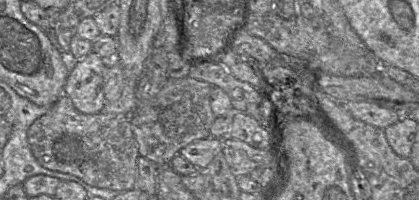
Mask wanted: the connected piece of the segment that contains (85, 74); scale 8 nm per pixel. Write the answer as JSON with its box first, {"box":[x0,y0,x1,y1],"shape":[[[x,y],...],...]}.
{"box":[64,51,105,114],"shape":[[[93,51],[70,64],[64,95],[71,99],[79,112],[98,114],[103,111],[104,69],[105,60]]]}

